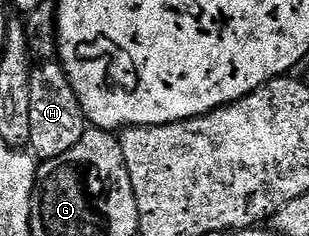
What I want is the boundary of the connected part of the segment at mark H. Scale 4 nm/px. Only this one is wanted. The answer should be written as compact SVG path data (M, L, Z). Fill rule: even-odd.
M44 60L33 65L30 76L30 140L28 146L37 159L57 158L78 140L82 140L86 129L84 110L78 96L66 76L64 67L56 60Z

